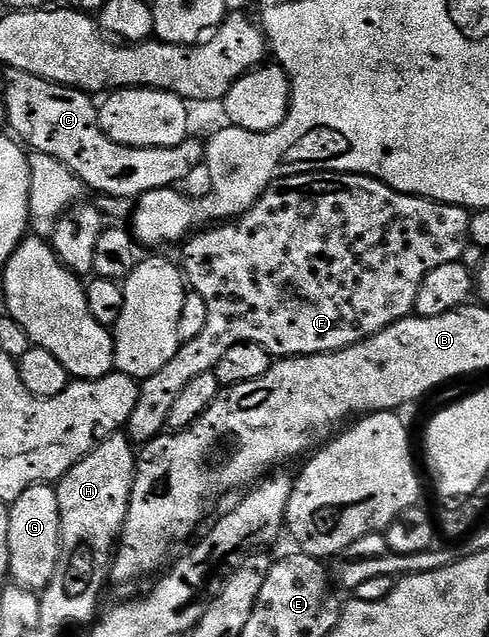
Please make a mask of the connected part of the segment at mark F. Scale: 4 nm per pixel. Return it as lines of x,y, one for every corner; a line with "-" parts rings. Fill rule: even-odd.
306,172
296,176
287,176
284,180
277,180
270,188
263,191
263,196
250,210
241,217
230,222
220,223
212,227
211,232
203,240
203,245
194,252
189,246
183,248
184,260
181,265
190,287
201,298
205,298
205,307
209,310
209,318
205,322
205,330
197,334
197,338
184,340
179,345
177,354
157,370
148,380
142,381
139,385
139,397
137,406
133,406
133,414
127,422
125,435
132,445
142,446
148,444
153,438
162,436
167,428
167,419
177,402
177,394
197,378
197,374
214,372
217,362
221,362
225,350
229,346
237,346
241,342
253,342
261,346
266,352
271,353
275,358
286,358
289,356
312,356
313,354
325,354
345,350
381,330
385,326
393,326
393,322
403,320
412,315
417,302
417,290
421,290
421,282
425,282
425,274
429,270
437,270
437,266
446,264
458,264
464,259
467,248
471,244
469,226
471,225
472,213
468,209
456,204
439,204
435,200
427,200
424,196
410,196
404,192
393,190
388,184
374,180
372,176
358,176
356,172

